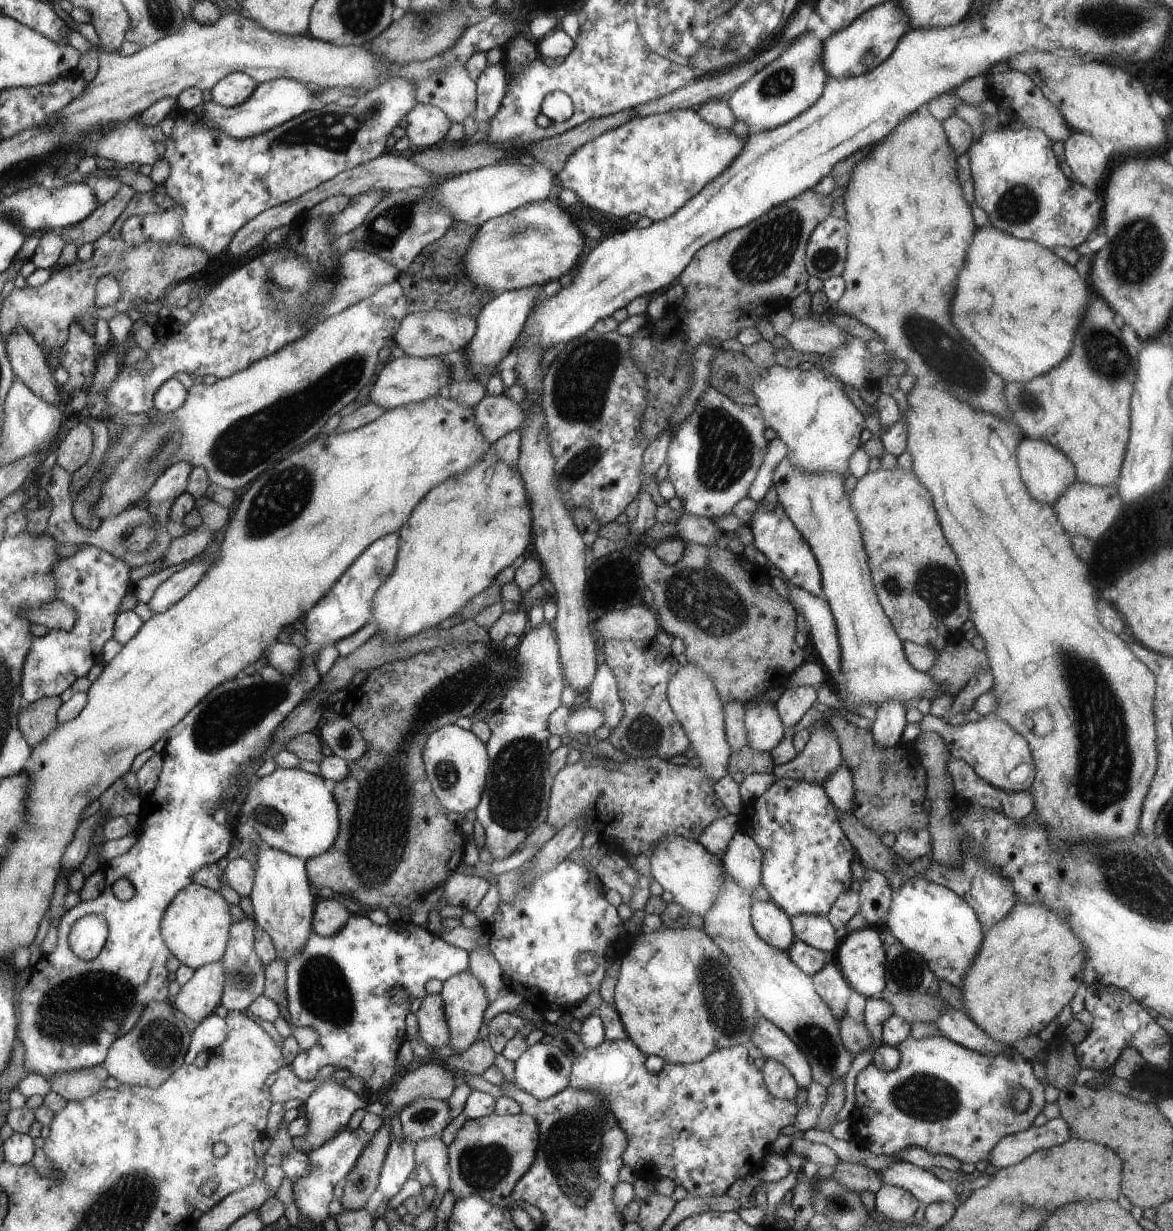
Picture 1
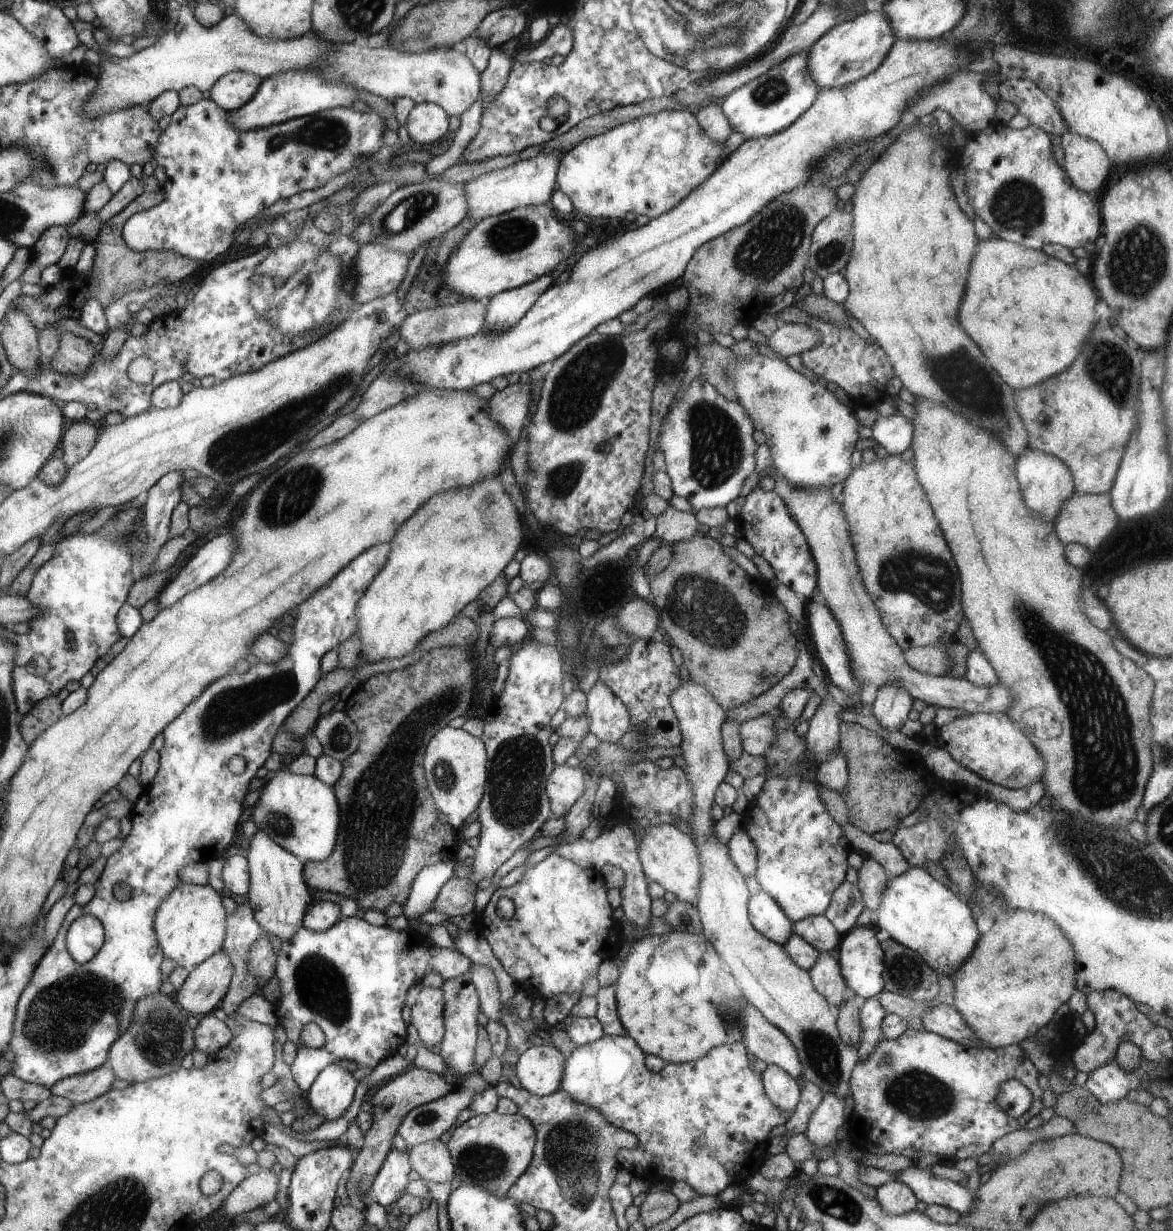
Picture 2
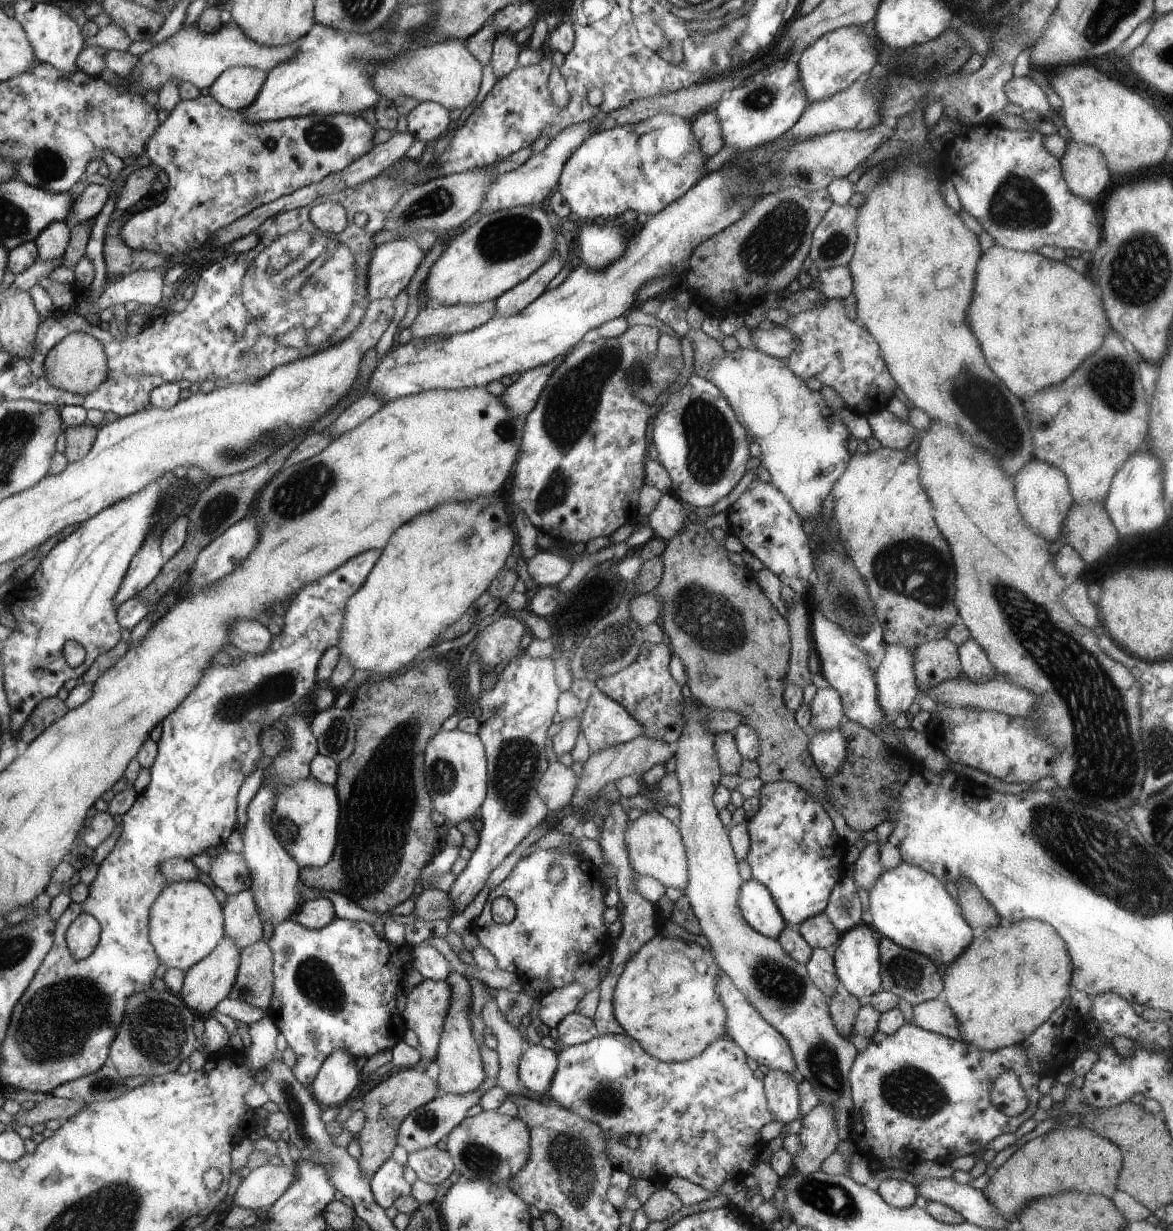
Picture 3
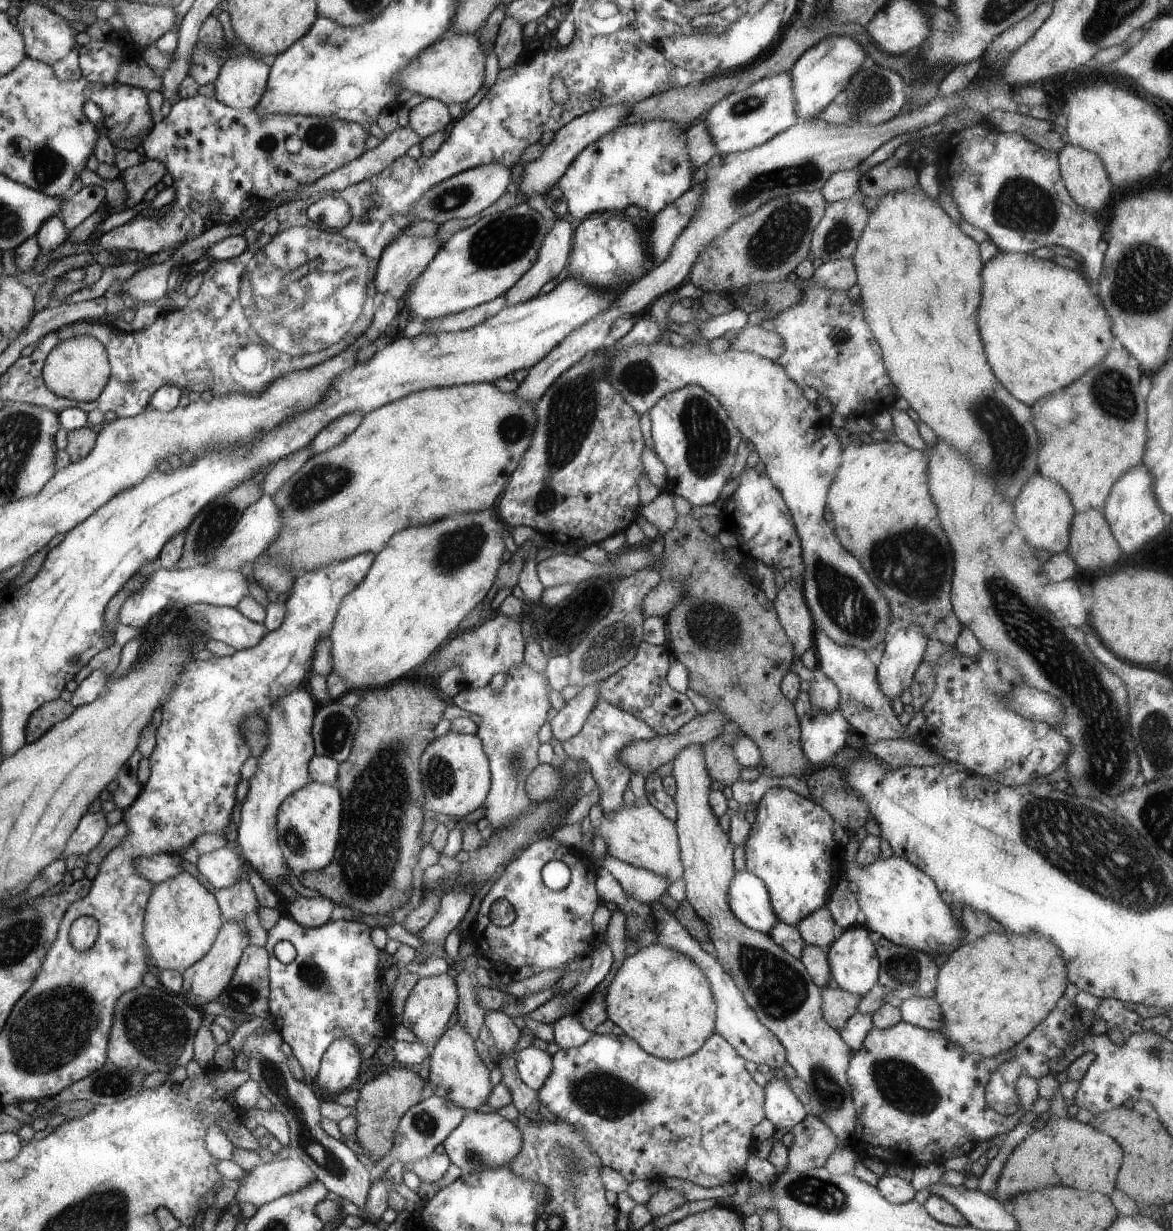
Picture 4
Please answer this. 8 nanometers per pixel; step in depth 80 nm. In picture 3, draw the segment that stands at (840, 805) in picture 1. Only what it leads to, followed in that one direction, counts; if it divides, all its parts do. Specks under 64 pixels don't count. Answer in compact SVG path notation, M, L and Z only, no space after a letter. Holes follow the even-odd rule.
M839 728L836 731L821 731L810 736L810 752L820 774L827 779L833 779L842 770L846 762L847 740Z

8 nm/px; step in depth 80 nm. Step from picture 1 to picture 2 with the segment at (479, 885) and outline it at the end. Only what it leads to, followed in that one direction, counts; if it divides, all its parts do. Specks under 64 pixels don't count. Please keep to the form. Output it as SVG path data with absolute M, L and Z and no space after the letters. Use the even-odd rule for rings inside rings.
M450 877L442 886L432 910L448 914L448 919L456 915L469 915L476 906L478 885L468 879Z

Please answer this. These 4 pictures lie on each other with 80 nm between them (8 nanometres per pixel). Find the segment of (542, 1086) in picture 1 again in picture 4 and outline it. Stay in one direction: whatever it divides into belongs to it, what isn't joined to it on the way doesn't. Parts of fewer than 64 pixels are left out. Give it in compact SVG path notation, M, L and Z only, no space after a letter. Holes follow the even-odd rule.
M531 1045L515 1054L520 1080L538 1092L553 1072L553 1056Z

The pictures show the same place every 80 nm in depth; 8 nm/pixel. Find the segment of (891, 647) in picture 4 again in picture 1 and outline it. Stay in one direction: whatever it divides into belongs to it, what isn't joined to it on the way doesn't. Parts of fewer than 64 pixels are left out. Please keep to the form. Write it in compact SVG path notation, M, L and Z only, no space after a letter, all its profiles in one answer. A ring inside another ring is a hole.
M889 700L876 708L877 717L869 731L881 749L900 744L903 730L907 725L904 704L906 701Z

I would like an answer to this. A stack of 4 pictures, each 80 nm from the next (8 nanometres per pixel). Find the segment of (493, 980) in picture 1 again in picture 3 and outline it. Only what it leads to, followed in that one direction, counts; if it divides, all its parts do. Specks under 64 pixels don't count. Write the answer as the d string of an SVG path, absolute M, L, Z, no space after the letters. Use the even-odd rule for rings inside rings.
M490 993L480 1015L498 1039L495 1050L498 1053L500 1065L499 1075L496 1078L497 1084L512 1095L523 1095L521 1092L525 1086L520 1082L517 1072L521 1054L527 1045L522 1035L518 1033L517 1025L513 1026L504 1018L499 1011L495 996Z

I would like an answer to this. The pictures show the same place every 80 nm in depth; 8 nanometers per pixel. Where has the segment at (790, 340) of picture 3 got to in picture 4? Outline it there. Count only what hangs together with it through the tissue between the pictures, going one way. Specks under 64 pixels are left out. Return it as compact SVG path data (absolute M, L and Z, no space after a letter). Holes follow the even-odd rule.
M761 326L740 329L738 336L730 342L730 349L751 352L772 360L784 351L781 334L764 330Z

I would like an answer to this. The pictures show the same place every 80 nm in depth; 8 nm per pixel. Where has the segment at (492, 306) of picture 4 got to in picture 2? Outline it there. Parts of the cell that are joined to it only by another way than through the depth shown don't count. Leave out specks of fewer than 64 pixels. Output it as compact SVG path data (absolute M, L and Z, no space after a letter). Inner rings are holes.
M487 300L460 302L456 305L424 309L412 313L402 323L400 336L409 348L418 351L421 347L448 344L460 339L467 339L480 332L485 326Z

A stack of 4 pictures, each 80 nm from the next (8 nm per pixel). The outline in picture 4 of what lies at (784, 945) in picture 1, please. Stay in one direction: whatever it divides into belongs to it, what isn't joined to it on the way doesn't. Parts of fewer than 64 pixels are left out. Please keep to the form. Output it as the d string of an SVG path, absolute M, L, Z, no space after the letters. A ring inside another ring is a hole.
M747 870L735 872L729 886L729 905L735 917L749 929L769 935L779 921L765 882Z

